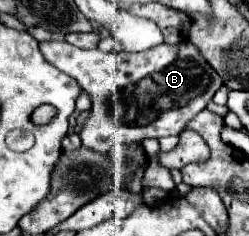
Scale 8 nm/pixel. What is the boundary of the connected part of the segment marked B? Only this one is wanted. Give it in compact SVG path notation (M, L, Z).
M44 41L40 43L40 51L46 55L46 61L50 61L60 71L66 71L70 77L74 77L80 87L88 93L92 107L90 115L82 125L82 131L78 133L84 147L90 147L100 153L108 153L112 147L112 141L120 135L122 143L128 141L140 141L144 137L166 137L166 135L178 135L186 127L186 123L202 109L206 109L208 101L212 101L214 93L224 85L224 79L202 59L202 53L198 53L198 47L194 47L190 41L168 45L162 43L158 47L152 47L148 51L140 53L104 53L100 49L84 51L70 47L66 41Z

